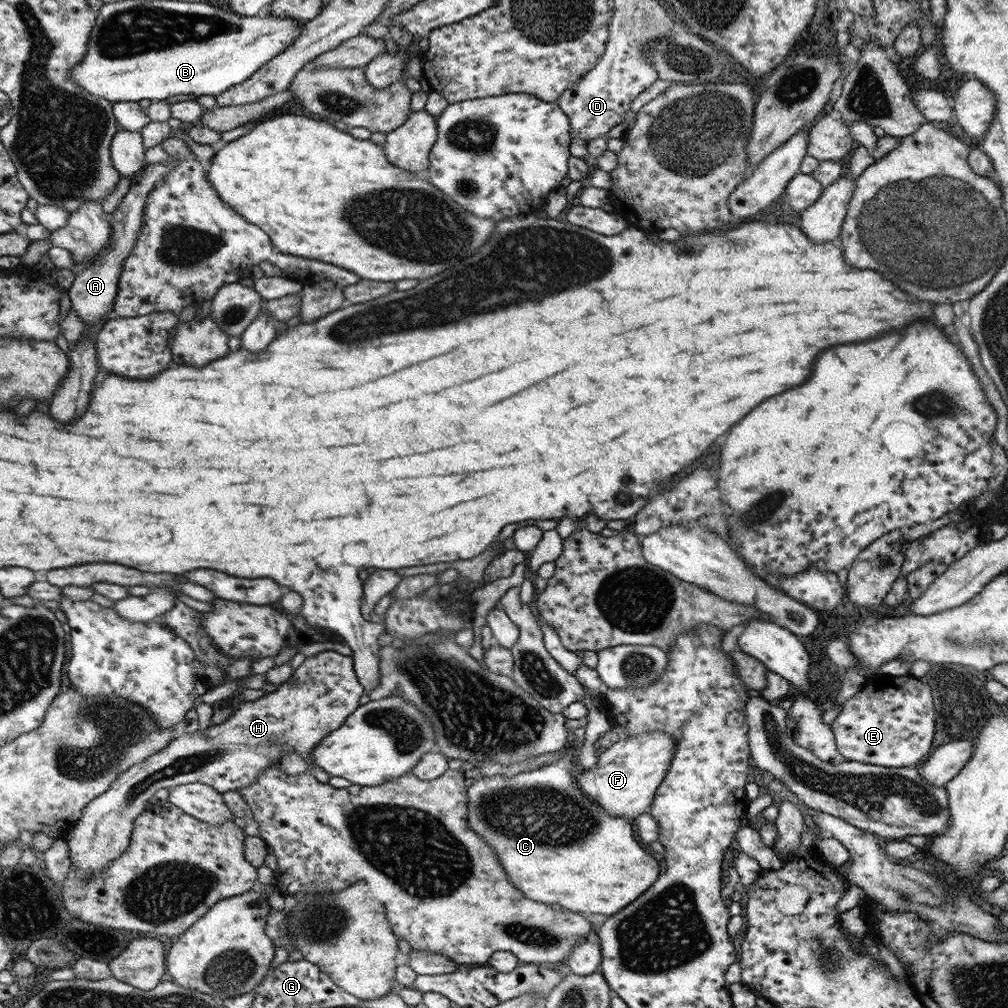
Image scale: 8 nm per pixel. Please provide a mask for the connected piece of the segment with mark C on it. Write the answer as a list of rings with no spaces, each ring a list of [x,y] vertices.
[[[564,754],[546,767],[524,772],[516,778],[492,776],[474,779],[468,789],[468,821],[475,832],[488,840],[488,844],[492,844],[496,852],[500,852],[500,860],[504,860],[504,864],[508,864],[508,872],[512,872],[510,879],[516,882],[515,887],[524,896],[542,904],[560,904],[562,908],[576,913],[613,916],[656,882],[660,866],[638,844],[632,824],[626,817],[612,816],[591,797],[580,792],[576,777],[574,778],[576,768],[572,756]]]

